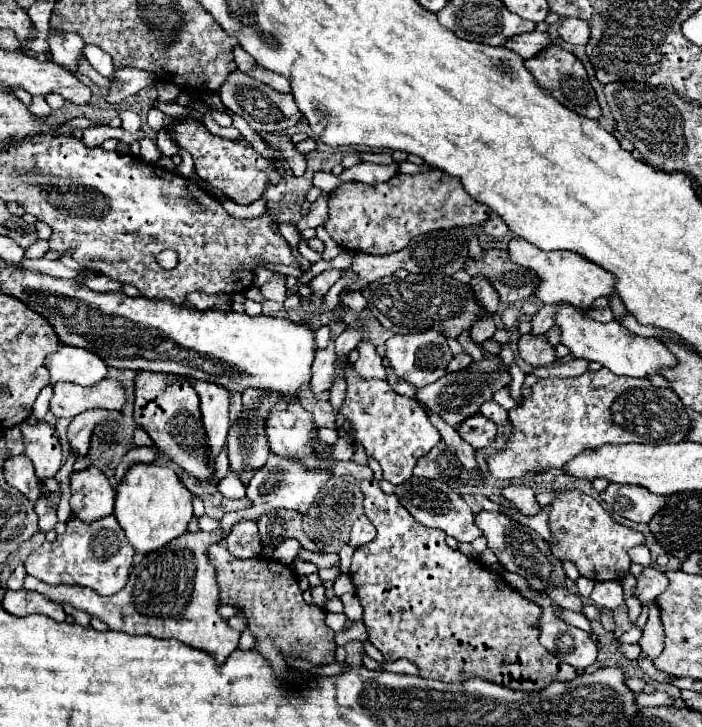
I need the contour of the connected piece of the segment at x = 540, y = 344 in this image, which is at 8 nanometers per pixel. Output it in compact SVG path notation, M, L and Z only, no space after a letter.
M525 334L519 338L519 356L531 366L549 366L555 362L555 350L547 344L545 336Z

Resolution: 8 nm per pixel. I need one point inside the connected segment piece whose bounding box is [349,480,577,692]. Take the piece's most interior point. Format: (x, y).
(423, 601)

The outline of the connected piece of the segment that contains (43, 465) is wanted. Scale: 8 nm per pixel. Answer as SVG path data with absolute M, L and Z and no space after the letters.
M39 422L37 426L21 424L25 434L25 454L31 458L35 466L35 476L39 482L53 478L61 468L61 444L53 426Z

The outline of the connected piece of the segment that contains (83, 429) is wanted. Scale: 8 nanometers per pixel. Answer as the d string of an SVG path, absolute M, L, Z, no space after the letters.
M85 410L73 418L73 422L67 428L67 442L71 450L77 454L77 458L83 458L87 454L93 426L111 416L115 416L115 420L121 418L119 412L109 412L109 410Z

